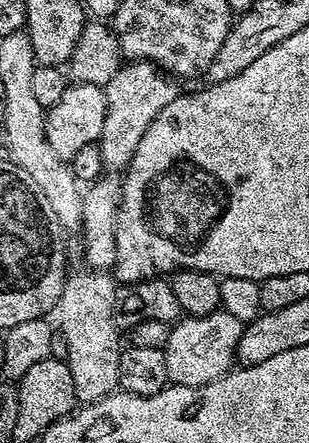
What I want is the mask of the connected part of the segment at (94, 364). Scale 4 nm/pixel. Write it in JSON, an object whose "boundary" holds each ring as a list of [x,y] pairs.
{"boundary":[[[86,269],[90,271],[78,271],[67,274],[66,284],[58,298],[58,304],[53,309],[56,319],[56,331],[64,344],[64,358],[68,369],[72,369],[72,385],[76,389],[78,403],[85,405],[95,403],[97,399],[103,399],[105,395],[113,395],[119,390],[118,378],[120,377],[120,357],[123,348],[118,347],[118,334],[120,328],[116,322],[116,308],[114,305],[114,293],[116,283],[109,274],[102,269]]]}

